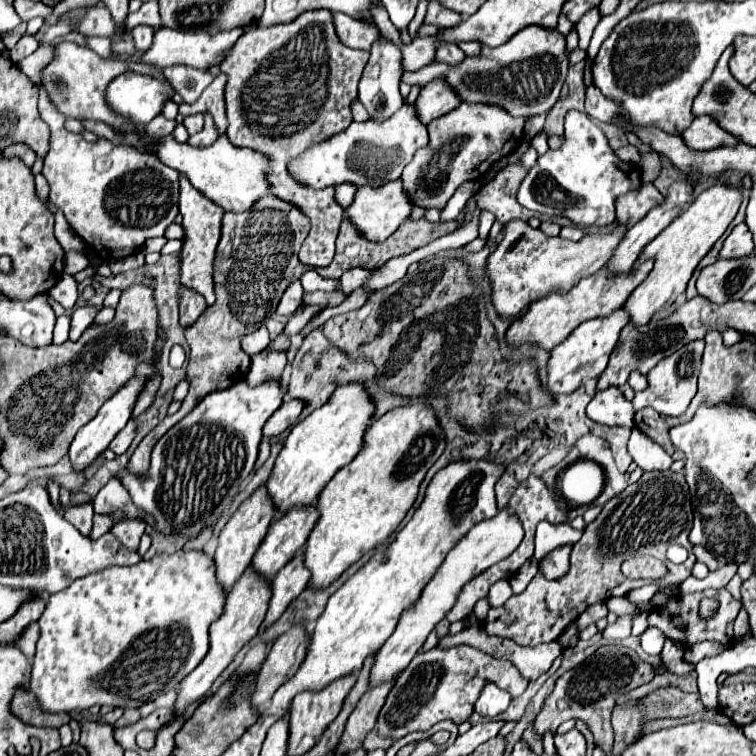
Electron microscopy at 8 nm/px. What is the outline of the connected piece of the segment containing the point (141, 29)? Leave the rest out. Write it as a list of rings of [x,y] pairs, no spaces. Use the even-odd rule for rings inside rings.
[[[137,25],[133,31],[133,41],[135,41],[135,49],[147,49],[147,45],[151,45],[151,37],[153,37],[153,27],[149,25]]]

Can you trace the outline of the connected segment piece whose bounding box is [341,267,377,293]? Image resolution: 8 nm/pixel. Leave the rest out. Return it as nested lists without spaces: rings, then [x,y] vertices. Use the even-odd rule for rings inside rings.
[[[355,267],[351,271],[347,271],[343,277],[341,277],[341,291],[345,293],[351,293],[355,291],[357,287],[361,287],[365,283],[365,279],[371,279],[371,275],[375,273],[377,269],[363,269],[363,267]]]

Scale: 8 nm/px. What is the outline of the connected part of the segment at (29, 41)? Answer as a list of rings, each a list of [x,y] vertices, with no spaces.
[[[24,35],[10,50],[10,59],[13,63],[17,63],[17,61],[21,61],[21,59],[35,52],[38,47],[39,42],[33,36]]]

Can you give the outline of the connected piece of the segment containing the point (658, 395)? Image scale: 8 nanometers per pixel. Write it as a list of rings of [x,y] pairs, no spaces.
[[[697,339],[691,341],[687,345],[683,345],[681,349],[677,349],[675,353],[671,353],[669,357],[665,357],[663,361],[659,361],[647,375],[649,379],[649,387],[645,391],[639,391],[633,399],[635,409],[643,409],[643,407],[653,407],[655,411],[659,411],[661,415],[683,415],[697,391],[697,375],[699,375],[699,365],[701,365],[701,355],[703,355],[703,347],[705,341]]]

